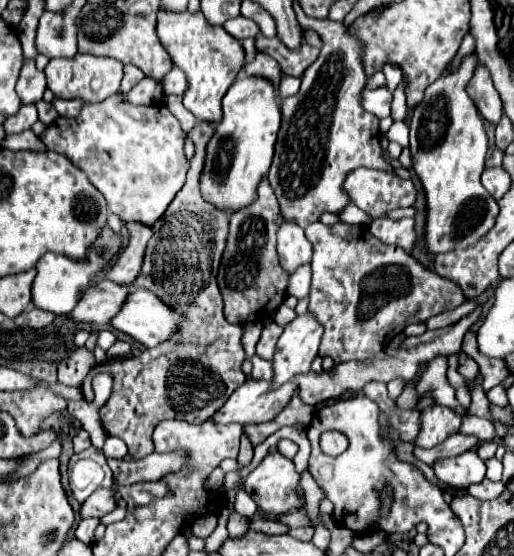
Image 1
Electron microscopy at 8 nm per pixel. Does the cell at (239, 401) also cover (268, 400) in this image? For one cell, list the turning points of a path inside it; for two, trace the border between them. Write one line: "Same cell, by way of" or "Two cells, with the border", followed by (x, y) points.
Same cell, by way of (247, 408)

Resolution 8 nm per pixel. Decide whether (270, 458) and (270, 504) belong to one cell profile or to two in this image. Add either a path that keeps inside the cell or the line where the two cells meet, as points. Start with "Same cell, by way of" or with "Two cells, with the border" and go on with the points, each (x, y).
Same cell, by way of (269, 481)

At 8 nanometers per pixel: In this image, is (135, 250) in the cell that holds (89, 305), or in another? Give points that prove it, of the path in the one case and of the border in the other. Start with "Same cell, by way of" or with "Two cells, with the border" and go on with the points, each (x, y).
Two cells, with the border (103, 278), (106, 280), (113, 280), (119, 282), (120, 284), (133, 285)

